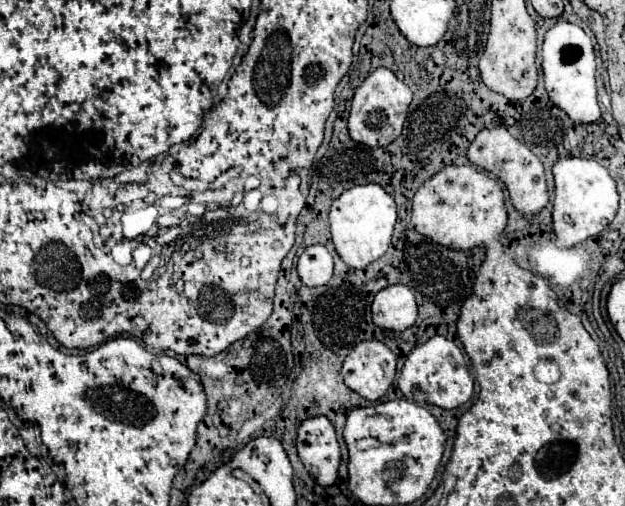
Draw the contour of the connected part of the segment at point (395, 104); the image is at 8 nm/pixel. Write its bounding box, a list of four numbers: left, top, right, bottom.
[347,67,411,147]

